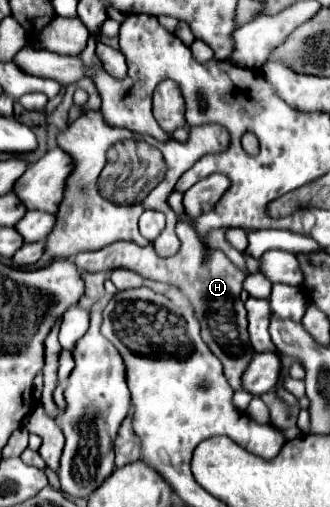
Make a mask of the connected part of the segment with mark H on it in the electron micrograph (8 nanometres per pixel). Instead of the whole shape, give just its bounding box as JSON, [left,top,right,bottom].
[74,221,252,391]

